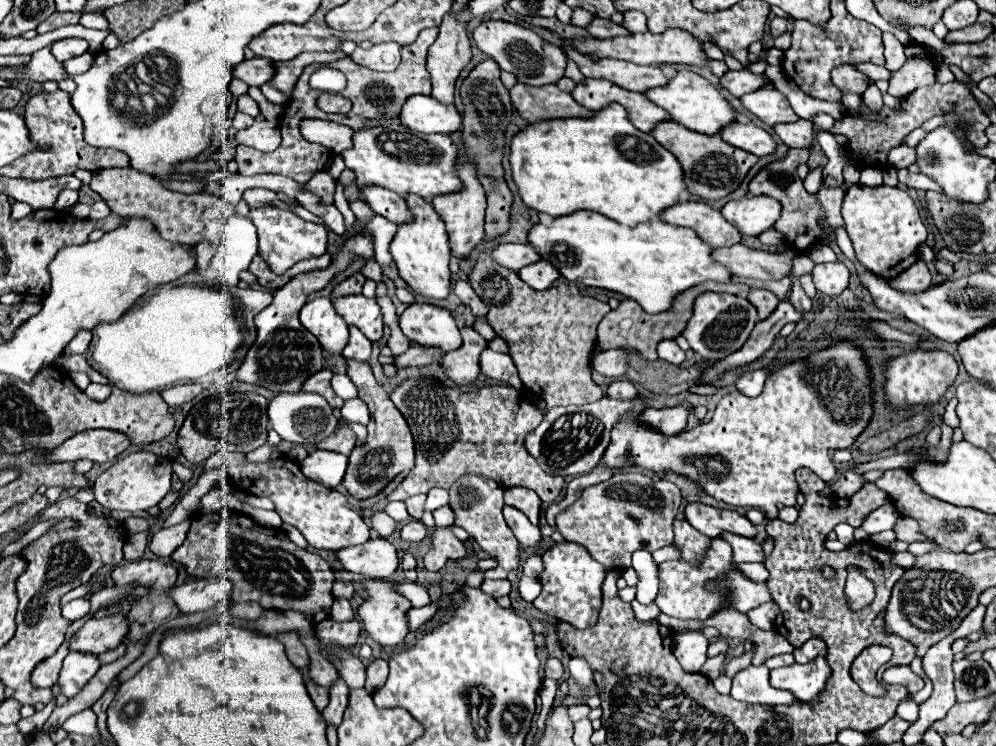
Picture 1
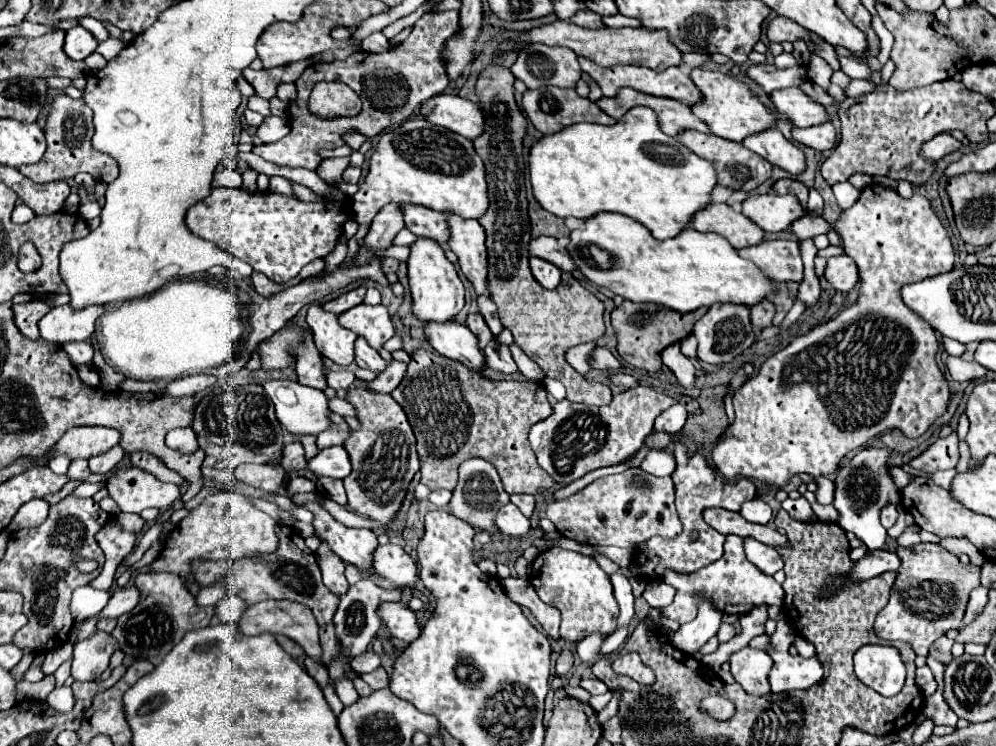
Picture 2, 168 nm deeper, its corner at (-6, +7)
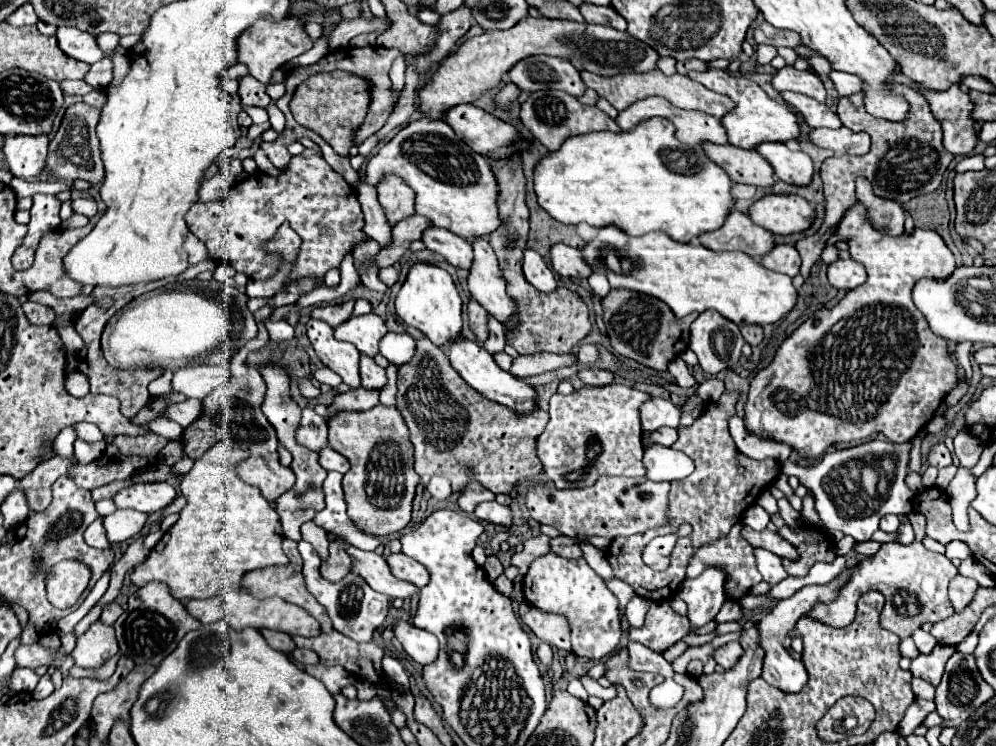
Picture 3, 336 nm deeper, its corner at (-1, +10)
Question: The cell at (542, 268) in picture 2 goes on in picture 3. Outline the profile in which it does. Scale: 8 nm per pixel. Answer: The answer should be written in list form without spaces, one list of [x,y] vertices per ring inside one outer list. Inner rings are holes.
[[[526,250],[524,252],[522,272],[524,272],[524,278],[534,288],[538,288],[542,292],[552,292],[556,288],[554,272],[548,268],[548,264],[544,262],[544,258],[538,252],[534,252],[534,250]]]

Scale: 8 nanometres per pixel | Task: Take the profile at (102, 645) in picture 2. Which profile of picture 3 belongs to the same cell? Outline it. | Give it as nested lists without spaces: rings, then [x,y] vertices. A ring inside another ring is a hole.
[[[100,620],[94,622],[88,628],[88,632],[78,636],[76,648],[72,650],[76,666],[82,666],[82,668],[98,668],[114,654],[118,654],[114,628],[102,624]]]

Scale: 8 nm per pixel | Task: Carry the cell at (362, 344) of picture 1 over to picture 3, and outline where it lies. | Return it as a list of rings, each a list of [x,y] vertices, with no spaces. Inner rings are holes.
[[[362,354],[360,358],[360,376],[362,376],[362,386],[366,390],[382,390],[386,386],[386,372],[380,368],[374,358],[366,358]]]

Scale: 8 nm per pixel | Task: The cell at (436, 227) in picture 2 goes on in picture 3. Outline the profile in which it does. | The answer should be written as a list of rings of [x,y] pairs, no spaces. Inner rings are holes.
[[[430,226],[430,230],[424,232],[422,240],[428,250],[438,252],[452,266],[456,266],[460,270],[470,270],[474,254],[472,254],[472,244],[468,240],[462,240],[456,234],[452,234],[450,230],[442,230],[436,226]]]

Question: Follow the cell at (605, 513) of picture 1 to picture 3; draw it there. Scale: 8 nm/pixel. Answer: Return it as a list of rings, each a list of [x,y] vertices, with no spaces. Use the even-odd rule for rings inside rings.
[[[602,476],[594,486],[582,490],[556,490],[552,484],[532,484],[526,492],[526,506],[530,518],[538,524],[548,524],[578,542],[590,536],[604,536],[614,540],[618,536],[632,536],[654,530],[666,524],[670,482],[654,482],[646,476]]]

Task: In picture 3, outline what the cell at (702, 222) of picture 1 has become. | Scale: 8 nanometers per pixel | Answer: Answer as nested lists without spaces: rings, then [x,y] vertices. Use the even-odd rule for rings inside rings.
[[[738,210],[730,212],[730,216],[726,218],[726,222],[720,230],[702,234],[700,244],[710,250],[716,250],[716,252],[738,250],[756,260],[762,258],[762,254],[768,254],[776,246],[772,232],[754,224],[750,220],[750,216],[746,216]]]

